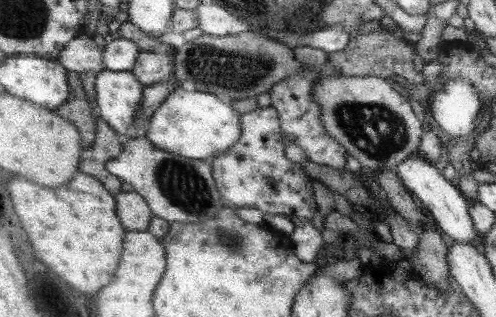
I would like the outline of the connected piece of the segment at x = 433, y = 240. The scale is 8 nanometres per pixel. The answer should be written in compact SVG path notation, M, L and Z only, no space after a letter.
M423 227L420 231L420 238L416 253L411 260L414 271L426 280L426 283L433 285L443 292L450 287L449 279L451 265L448 261L447 242L436 230Z

